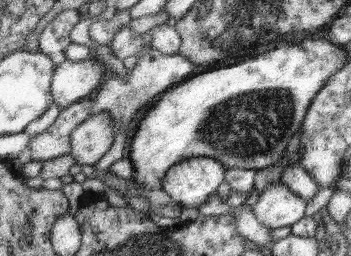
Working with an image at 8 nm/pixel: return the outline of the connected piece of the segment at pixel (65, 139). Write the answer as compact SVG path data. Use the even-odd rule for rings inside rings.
M83 99L63 109L55 122L41 134L30 136L31 160L47 161L71 152L71 136L91 114L91 100Z

